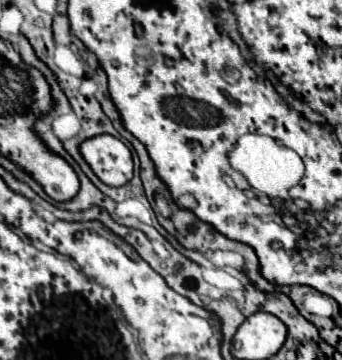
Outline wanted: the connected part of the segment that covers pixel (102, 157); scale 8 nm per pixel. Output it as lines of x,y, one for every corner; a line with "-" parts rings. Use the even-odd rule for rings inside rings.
90,137
80,143
80,153
96,177
106,185
120,187
132,179
132,155
118,137

